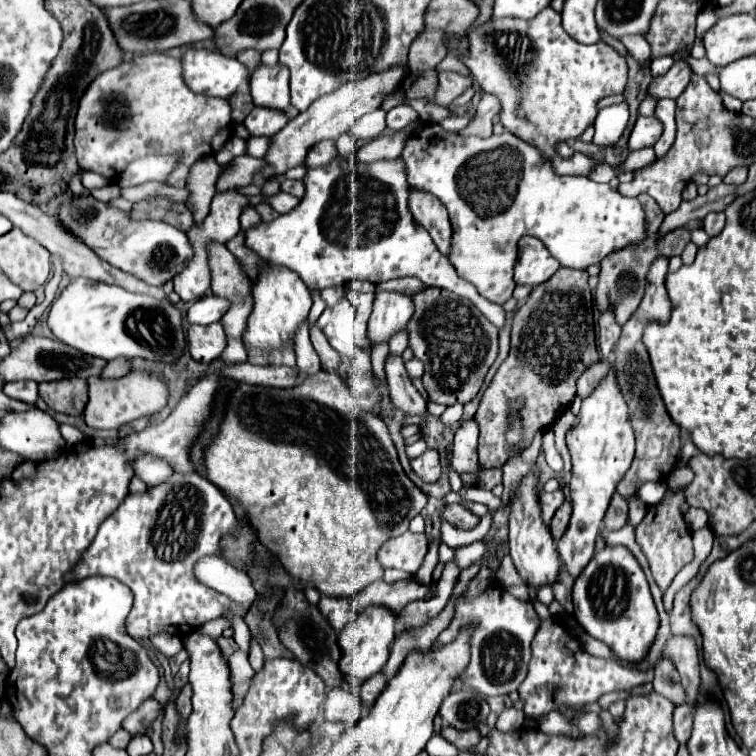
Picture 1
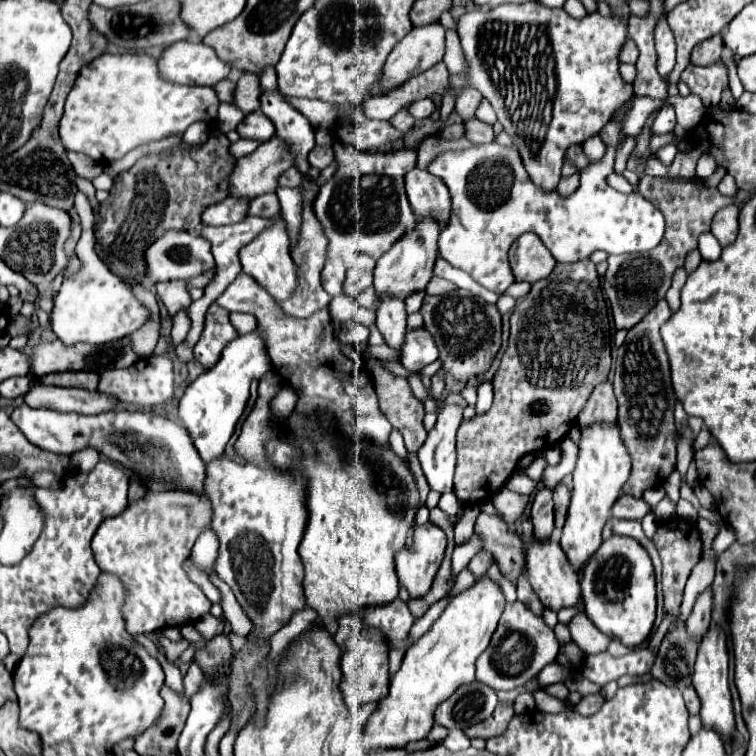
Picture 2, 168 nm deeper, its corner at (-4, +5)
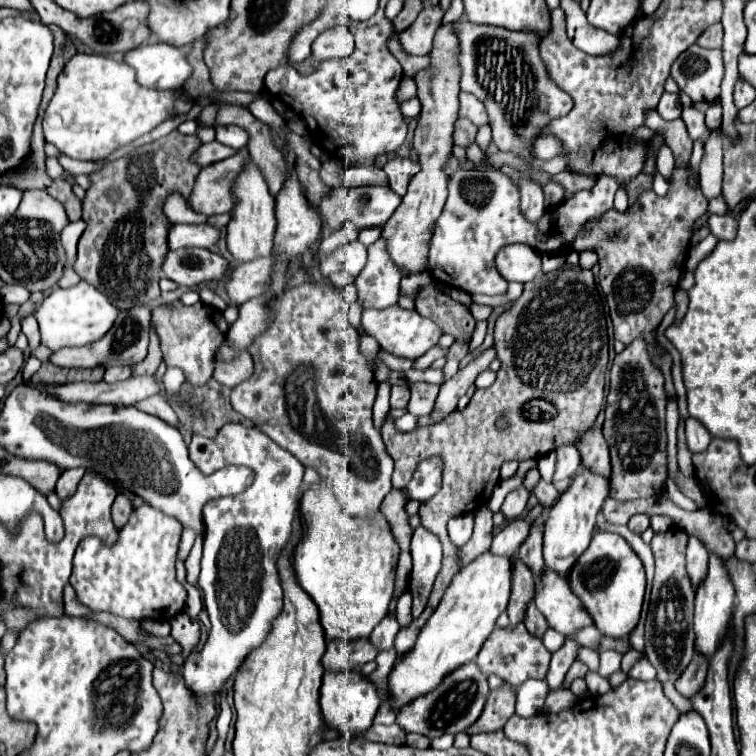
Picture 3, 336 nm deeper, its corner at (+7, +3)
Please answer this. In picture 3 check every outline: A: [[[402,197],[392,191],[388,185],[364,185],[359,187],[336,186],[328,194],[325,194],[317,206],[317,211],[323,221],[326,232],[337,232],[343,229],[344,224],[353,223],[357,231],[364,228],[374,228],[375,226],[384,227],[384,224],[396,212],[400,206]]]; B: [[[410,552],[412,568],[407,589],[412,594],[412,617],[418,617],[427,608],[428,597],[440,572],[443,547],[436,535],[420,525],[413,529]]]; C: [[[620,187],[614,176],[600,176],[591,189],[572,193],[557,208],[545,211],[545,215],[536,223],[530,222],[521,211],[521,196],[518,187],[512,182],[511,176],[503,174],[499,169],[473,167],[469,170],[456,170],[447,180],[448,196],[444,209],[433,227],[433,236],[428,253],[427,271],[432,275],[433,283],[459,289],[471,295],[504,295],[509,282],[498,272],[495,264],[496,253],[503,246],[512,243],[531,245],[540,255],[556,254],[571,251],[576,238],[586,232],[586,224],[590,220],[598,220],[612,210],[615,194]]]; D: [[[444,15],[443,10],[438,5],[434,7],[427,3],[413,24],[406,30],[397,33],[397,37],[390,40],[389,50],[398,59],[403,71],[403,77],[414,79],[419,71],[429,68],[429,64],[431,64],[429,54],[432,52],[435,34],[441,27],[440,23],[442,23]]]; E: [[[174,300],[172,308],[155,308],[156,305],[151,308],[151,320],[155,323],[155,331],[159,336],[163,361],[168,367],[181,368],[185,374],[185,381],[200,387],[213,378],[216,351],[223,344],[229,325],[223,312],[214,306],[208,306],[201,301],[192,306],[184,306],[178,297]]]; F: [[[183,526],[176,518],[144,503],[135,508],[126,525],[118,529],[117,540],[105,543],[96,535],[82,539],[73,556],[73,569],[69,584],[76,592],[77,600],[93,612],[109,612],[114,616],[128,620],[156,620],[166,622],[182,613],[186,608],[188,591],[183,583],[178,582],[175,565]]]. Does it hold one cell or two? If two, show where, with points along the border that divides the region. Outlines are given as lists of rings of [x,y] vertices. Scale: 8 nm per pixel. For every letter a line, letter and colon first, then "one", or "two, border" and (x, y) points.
A: one
B: one
C: one
D: two, border (397, 37), (400, 48), (406, 54), (428, 55)
E: one
F: one

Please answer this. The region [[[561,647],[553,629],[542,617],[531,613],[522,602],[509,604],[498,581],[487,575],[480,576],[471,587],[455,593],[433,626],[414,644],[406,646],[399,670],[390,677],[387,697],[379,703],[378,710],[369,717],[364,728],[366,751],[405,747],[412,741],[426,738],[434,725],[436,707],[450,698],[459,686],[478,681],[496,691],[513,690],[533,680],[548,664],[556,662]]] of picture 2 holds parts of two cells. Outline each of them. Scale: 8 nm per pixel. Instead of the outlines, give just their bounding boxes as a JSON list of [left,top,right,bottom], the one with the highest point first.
[[364,575,507,751],[476,602,561,691]]

